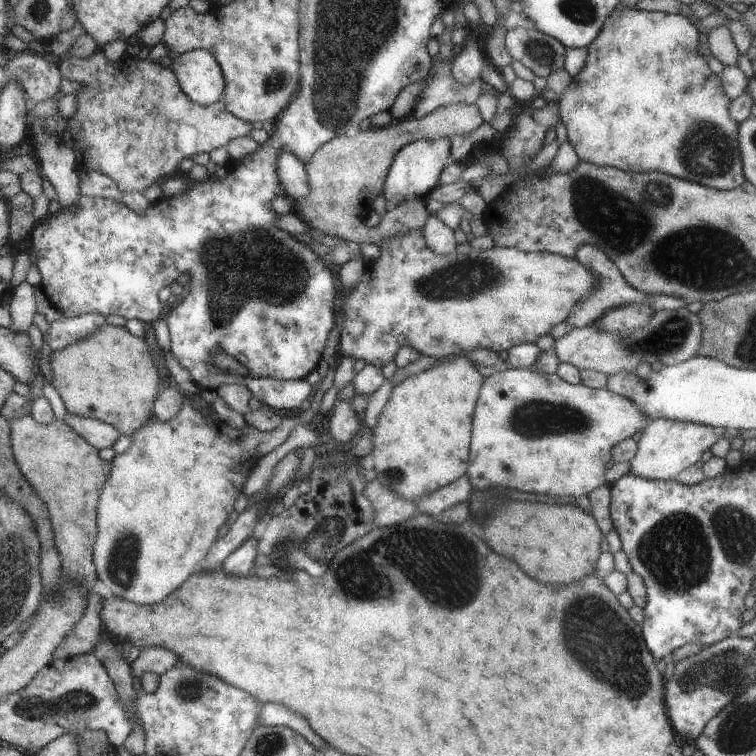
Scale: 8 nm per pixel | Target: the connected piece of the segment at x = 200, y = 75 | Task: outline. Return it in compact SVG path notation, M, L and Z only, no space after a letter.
M191 49L174 55L168 68L173 71L181 92L194 103L208 105L220 99L222 74L215 57L207 50Z

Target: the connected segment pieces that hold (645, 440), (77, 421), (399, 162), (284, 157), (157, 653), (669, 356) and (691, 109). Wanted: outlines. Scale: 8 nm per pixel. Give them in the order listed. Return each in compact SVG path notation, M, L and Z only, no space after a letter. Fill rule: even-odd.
M666 418L651 419L640 432L635 454L628 460L631 473L646 479L666 481L699 460L722 437L724 428Z
M66 413L61 420L97 450L111 447L121 435L110 424L89 417Z
M447 137L433 140L417 139L405 145L393 157L383 183L382 196L401 204L407 200L423 199L438 185L441 169L450 163L451 141Z
M284 150L283 153L277 155L276 173L283 195L290 200L296 201L309 194L304 166L293 153Z
M147 647L140 650L138 656L129 665L130 675L140 678L144 673L159 676L177 661L176 655L170 650L159 647Z
M680 307L675 310L653 311L645 324L622 337L616 337L615 333L601 330L593 324L573 327L567 334L554 340L551 350L556 354L559 363L572 364L580 371L597 371L608 377L616 373L634 374L641 363L647 366L659 363L661 368L689 360L697 355L701 335L702 326L698 316L685 307Z
M615 7L604 20L597 36L586 47L585 60L581 70L571 77L569 85L558 97L558 115L565 126L566 140L573 148L579 161L587 161L597 166L613 167L622 171L645 173L657 170L680 179L685 179L718 191L730 191L743 184L742 162L738 151L736 132L738 124L731 120L728 111L730 99L723 94L719 75L711 72L707 61L700 54L699 35L696 26L679 14L661 11L642 11L641 9Z

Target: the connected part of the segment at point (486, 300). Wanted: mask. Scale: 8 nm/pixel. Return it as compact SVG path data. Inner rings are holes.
M412 229L407 231L401 238L387 240L379 247L380 254L377 260L371 260L366 264L361 280L347 296L342 310L345 315L340 329L336 352L338 357L344 355L352 356L356 360L360 358L365 363L380 367L393 360L398 348L408 346L420 352L421 355L432 359L443 359L453 357L461 351L471 349L487 349L493 352L509 350L513 345L521 343L534 343L539 336L545 336L556 324L565 321L569 312L578 303L581 303L594 289L598 287L598 278L588 269L583 268L573 257L562 257L553 253L532 252L528 253L511 247L491 247L482 251L469 249L467 254L458 254L454 250L446 255L438 255L431 252L424 243L424 238L420 235L420 230Z

